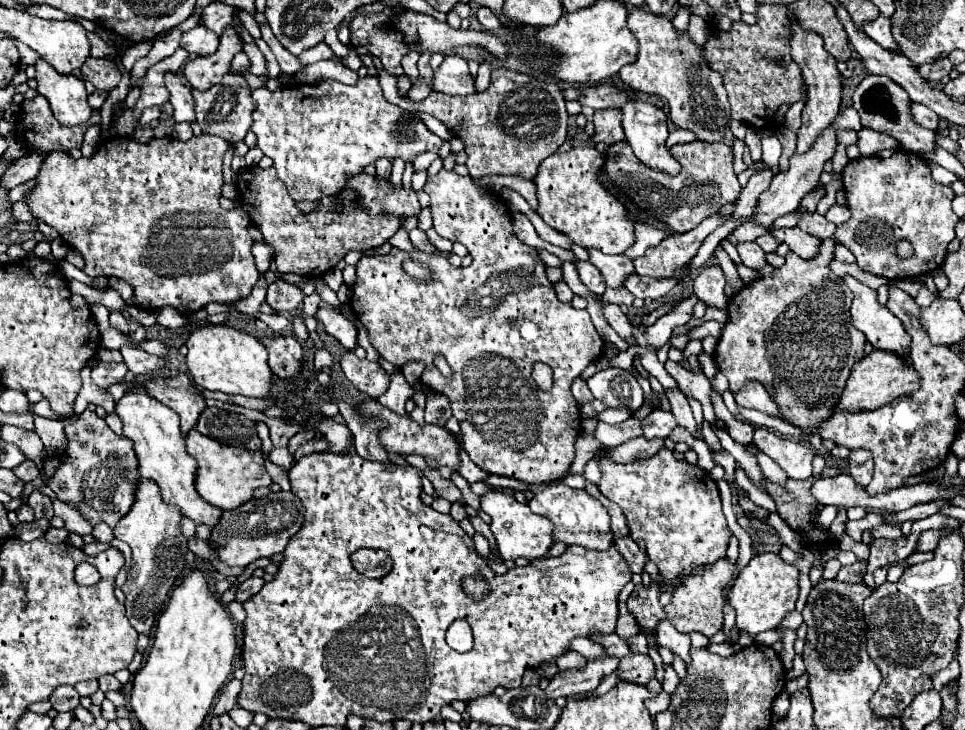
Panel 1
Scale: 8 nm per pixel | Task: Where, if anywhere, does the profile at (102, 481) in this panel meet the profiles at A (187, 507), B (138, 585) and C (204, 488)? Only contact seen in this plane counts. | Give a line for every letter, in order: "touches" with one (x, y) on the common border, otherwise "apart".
A: touches (134, 453)
B: touches (131, 503)
C: apart

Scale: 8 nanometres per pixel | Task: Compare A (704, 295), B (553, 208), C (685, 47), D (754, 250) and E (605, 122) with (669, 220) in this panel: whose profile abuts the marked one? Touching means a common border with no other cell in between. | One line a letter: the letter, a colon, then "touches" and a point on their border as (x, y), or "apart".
A: apart
B: touches (601, 165)
C: touches (715, 141)
D: apart
E: touches (617, 142)

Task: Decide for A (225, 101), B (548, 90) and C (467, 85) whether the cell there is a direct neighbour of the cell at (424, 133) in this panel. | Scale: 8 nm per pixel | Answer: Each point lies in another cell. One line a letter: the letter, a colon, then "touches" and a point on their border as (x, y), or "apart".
A: touches (253, 109)
B: touches (392, 102)
C: apart

